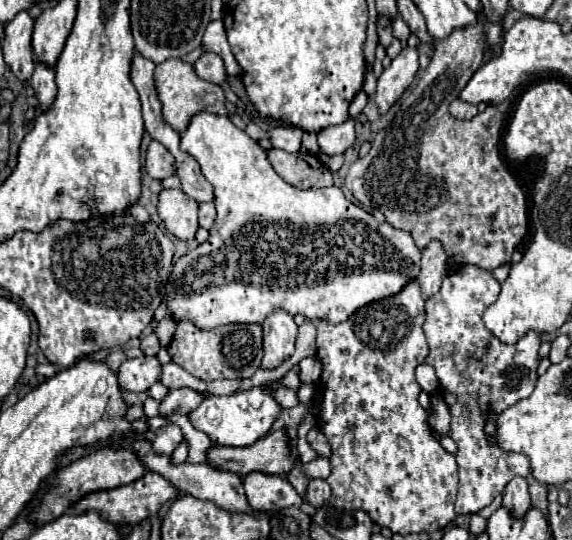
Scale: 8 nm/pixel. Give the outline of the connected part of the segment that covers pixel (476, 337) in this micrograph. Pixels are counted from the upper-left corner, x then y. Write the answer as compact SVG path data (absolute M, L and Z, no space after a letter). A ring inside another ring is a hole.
M461 266L453 272L449 272L443 278L443 286L437 294L433 294L431 298L425 300L425 322L423 322L423 330L429 342L429 356L427 356L427 364L435 368L437 378L439 378L439 392L443 396L443 400L449 406L451 412L451 430L449 436L455 440L457 444L457 464L459 464L459 488L457 488L457 500L455 500L455 512L457 514L475 514L481 508L489 506L493 502L493 498L497 494L503 492L503 488L507 486L507 482L513 476L529 476L529 462L525 454L511 454L505 452L503 448L499 448L499 444L491 444L489 436L485 432L485 424L489 420L489 412L495 412L497 416L507 410L507 406L515 406L515 402L529 398L535 382L537 382L537 368L539 368L539 346L543 342L543 334L541 332L527 332L517 344L503 344L499 342L499 338L495 338L483 324L481 316L483 312L499 298L499 290L501 284L495 280L495 276L489 270L477 268L477 266ZM511 366L523 368L525 370L525 378L517 384L511 382L511 378L507 378L507 370Z

